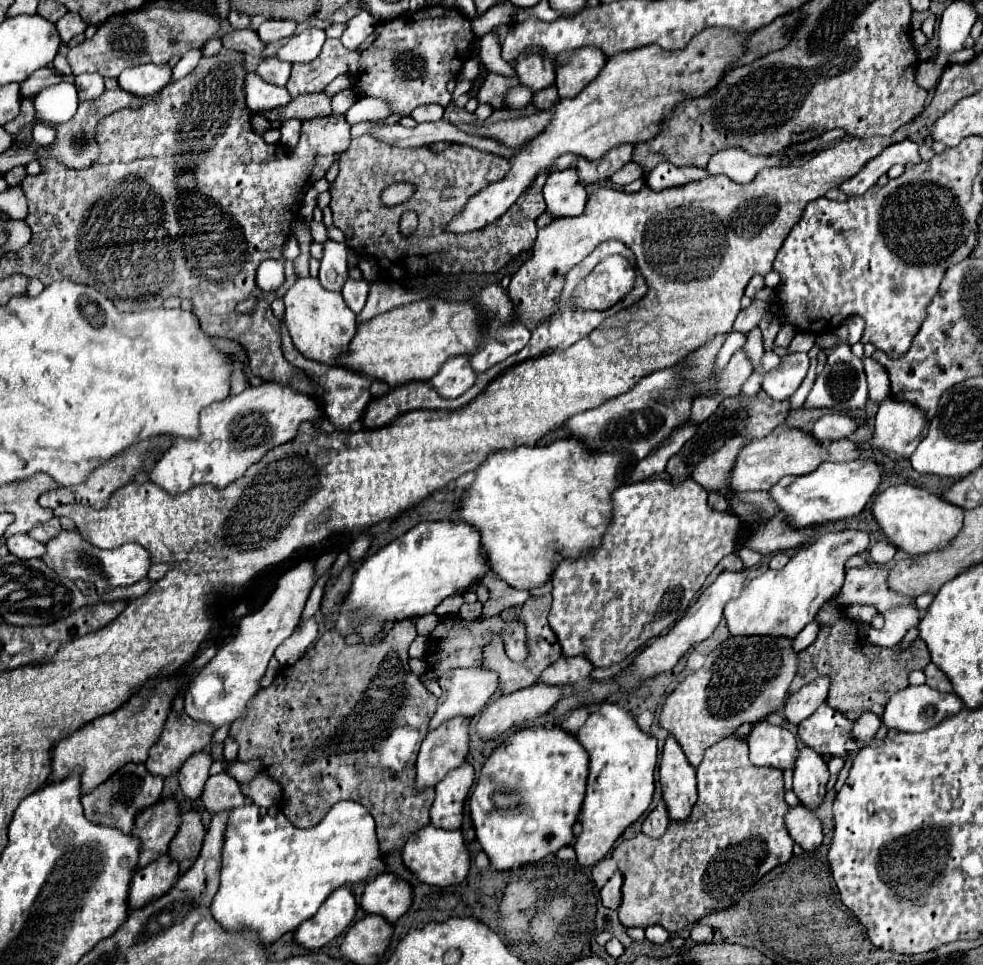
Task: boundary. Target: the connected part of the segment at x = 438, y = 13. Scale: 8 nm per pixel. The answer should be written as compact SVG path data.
M426 6L418 12L410 12L410 14L406 12L404 16L378 22L374 32L366 38L368 42L360 44L356 50L348 50L346 46L342 46L340 40L326 40L322 52L312 62L292 66L292 76L286 84L286 90L290 92L292 98L310 92L322 92L336 76L348 72L354 78L352 90L356 96L378 96L390 104L392 114L408 116L416 106L430 104L430 102L448 106L452 102L452 94L446 90L446 82L460 74L464 62L468 60L468 48L472 38L474 34L470 28L470 20L462 12L458 12L456 8Z

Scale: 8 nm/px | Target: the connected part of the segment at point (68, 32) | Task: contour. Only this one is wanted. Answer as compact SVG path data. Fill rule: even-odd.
M68 12L66 16L62 16L62 18L56 22L56 28L58 28L58 34L60 34L62 42L66 44L66 42L70 42L70 38L82 34L88 26L86 26L86 22L84 22L78 14Z

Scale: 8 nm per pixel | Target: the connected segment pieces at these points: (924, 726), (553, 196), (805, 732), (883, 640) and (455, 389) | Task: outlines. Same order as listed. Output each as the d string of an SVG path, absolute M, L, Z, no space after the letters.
M926 684L922 686L906 686L902 690L898 690L886 704L886 712L882 716L882 722L888 728L896 728L900 732L924 732L932 726L936 726L938 722L942 722L944 718L950 718L954 714L958 714L964 708L964 702L956 696L956 694L946 694L946 692L938 692Z
M554 170L544 184L544 200L552 218L580 216L586 206L586 190L578 184L576 170Z
M828 702L820 704L818 710L798 724L798 736L820 756L828 758L848 758L846 742L854 738L854 722L842 712L834 710Z
M914 604L890 608L890 610L882 612L880 616L884 618L884 626L878 630L870 624L866 630L866 636L874 646L882 646L882 648L896 646L904 638L904 634L910 628L918 626L918 622L920 622L920 612Z
M452 356L442 364L438 374L428 380L428 384L432 384L442 398L458 398L470 388L470 384L474 384L474 378L476 374L470 368L468 356Z

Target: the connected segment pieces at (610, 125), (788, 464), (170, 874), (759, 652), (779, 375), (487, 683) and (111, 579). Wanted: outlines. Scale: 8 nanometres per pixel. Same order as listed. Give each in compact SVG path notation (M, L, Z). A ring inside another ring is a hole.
M706 28L682 50L664 50L658 44L650 44L608 58L596 80L578 96L554 104L546 128L524 144L518 154L508 158L510 168L504 180L492 182L482 188L482 192L470 196L464 210L458 212L444 230L466 234L492 224L530 188L540 172L550 174L554 170L554 160L562 154L570 152L586 160L598 160L614 146L638 144L654 138L660 122L672 114L678 102L702 96L718 84L730 60L742 52L742 42L746 38L748 34L736 34L728 28Z
M786 428L784 432L772 432L760 440L752 440L740 450L740 454L734 462L734 468L730 472L730 488L736 492L768 490L770 484L776 484L782 476L810 474L814 468L818 468L826 460L838 460L838 462L856 460L858 452L860 450L858 450L856 442L852 442L848 438L830 442L830 444L820 444L810 434L804 434L794 428Z
M168 854L150 862L132 876L132 884L128 890L128 906L134 910L142 908L152 900L158 900L172 888L178 876L178 864Z
M730 636L722 644L718 644L708 656L702 670L686 676L678 688L666 698L662 714L658 718L660 726L666 728L682 746L686 758L692 766L698 766L704 750L716 744L720 738L732 736L742 722L756 724L764 720L770 712L778 712L784 708L784 700L788 696L788 688L798 672L798 654L792 648L792 638L780 636Z
M796 352L782 360L782 364L764 374L762 390L772 396L772 400L788 400L802 380L806 378L810 368L810 358L806 352Z
M454 668L450 672L444 672L444 676L438 682L440 682L442 692L446 692L446 694L442 694L438 698L438 708L428 724L428 732L432 732L442 722L446 722L454 716L474 718L478 712L484 710L484 706L488 704L488 700L494 696L494 692L498 688L498 676L486 668Z
M62 530L54 540L46 542L46 554L42 556L48 568L58 572L58 576L70 580L84 580L92 582L98 588L98 594L104 594L118 586L130 586L142 580L150 568L150 554L138 544L124 544L112 550L102 550L92 546L82 538L78 530Z

